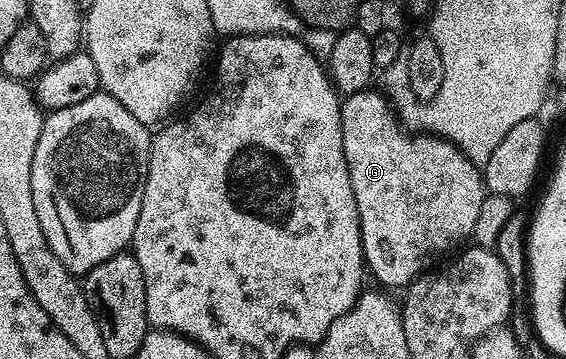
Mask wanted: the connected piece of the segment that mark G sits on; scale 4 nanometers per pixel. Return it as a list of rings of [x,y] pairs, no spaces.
[[[375,90],[357,92],[342,100],[342,113],[340,114],[340,126],[344,138],[344,158],[348,162],[348,178],[352,182],[352,194],[356,198],[356,210],[360,218],[360,234],[362,235],[362,256],[366,259],[366,267],[369,275],[374,275],[381,287],[405,289],[415,278],[421,276],[435,263],[441,252],[449,250],[453,244],[458,244],[462,239],[469,237],[476,226],[476,217],[480,215],[480,202],[488,194],[484,187],[484,176],[479,165],[473,164],[455,144],[442,139],[441,136],[429,134],[411,134],[404,127],[403,121],[396,115],[395,105],[389,104],[380,93]]]

